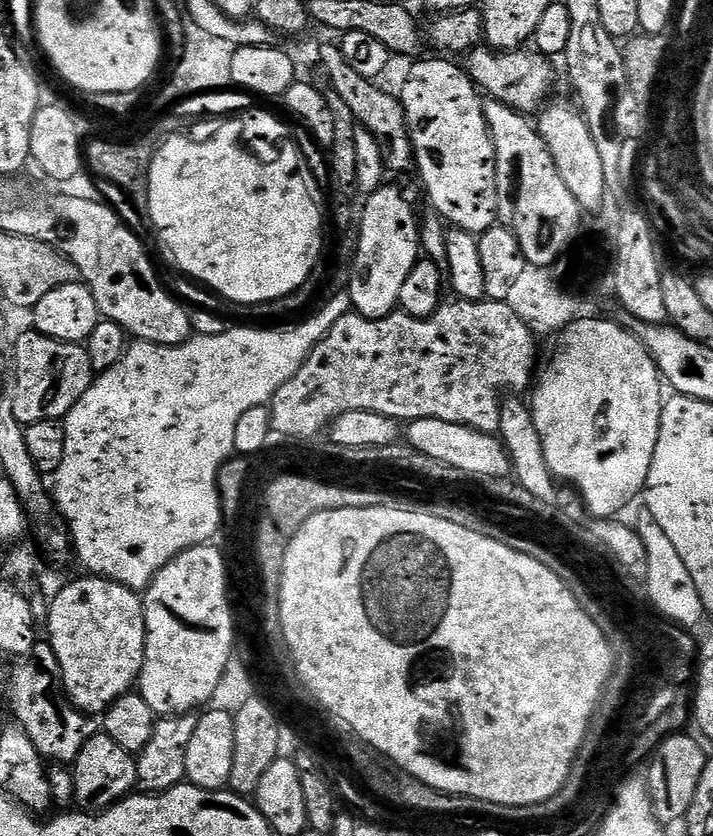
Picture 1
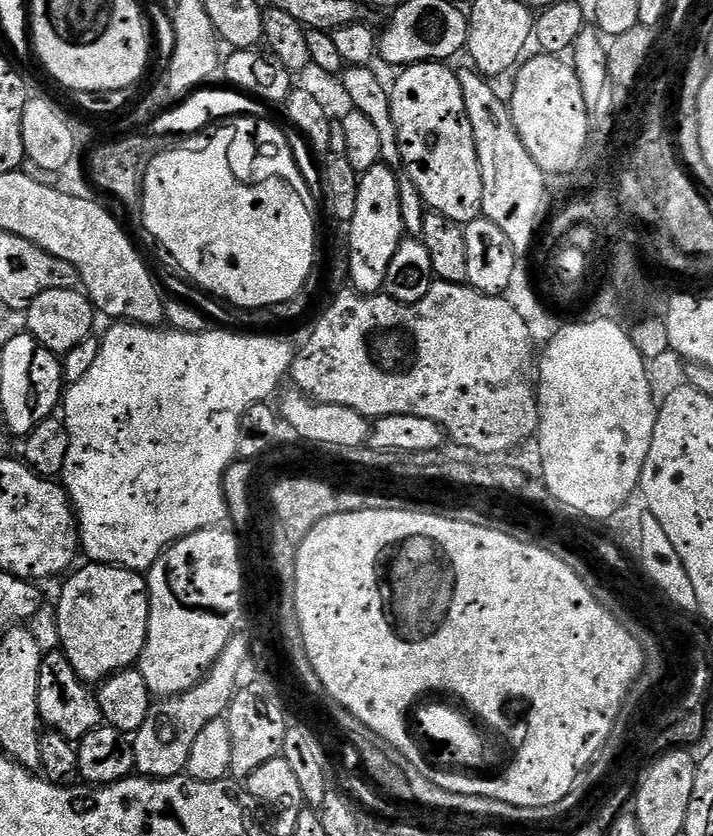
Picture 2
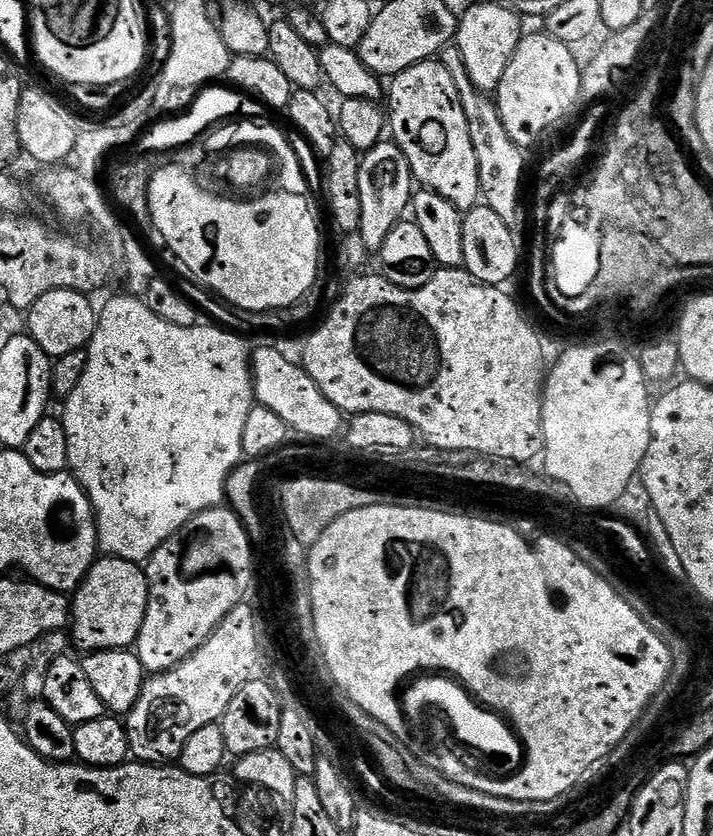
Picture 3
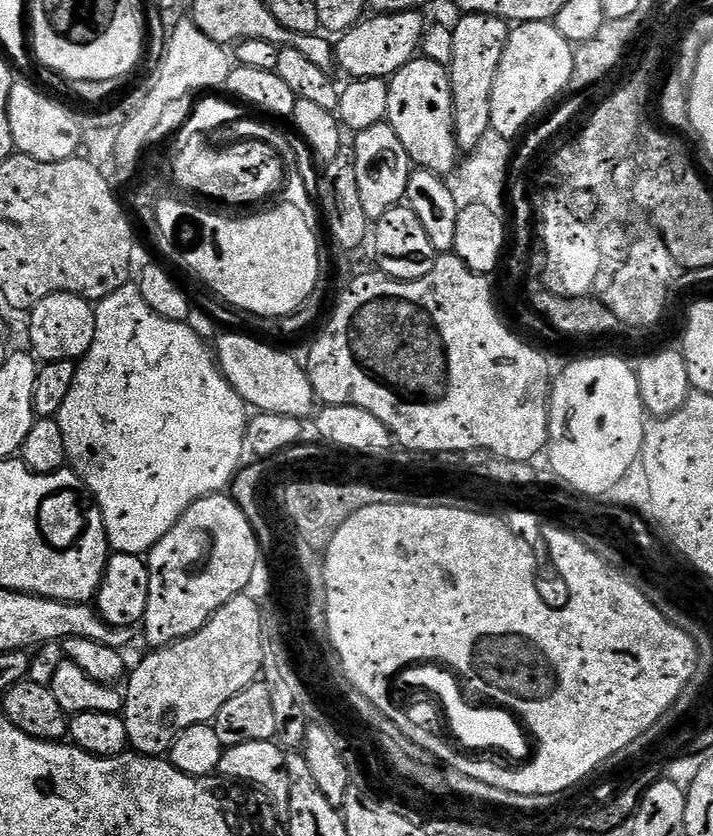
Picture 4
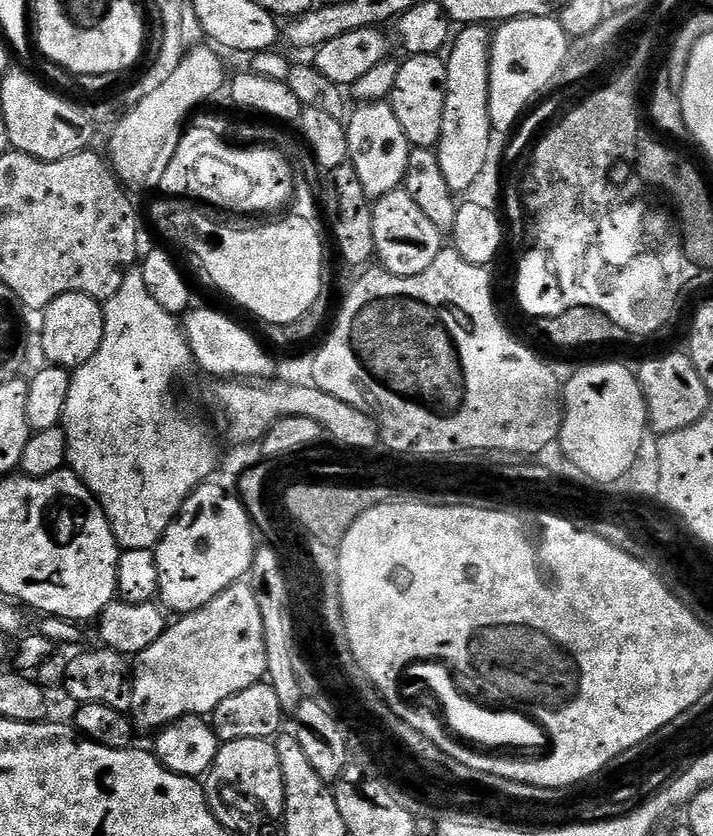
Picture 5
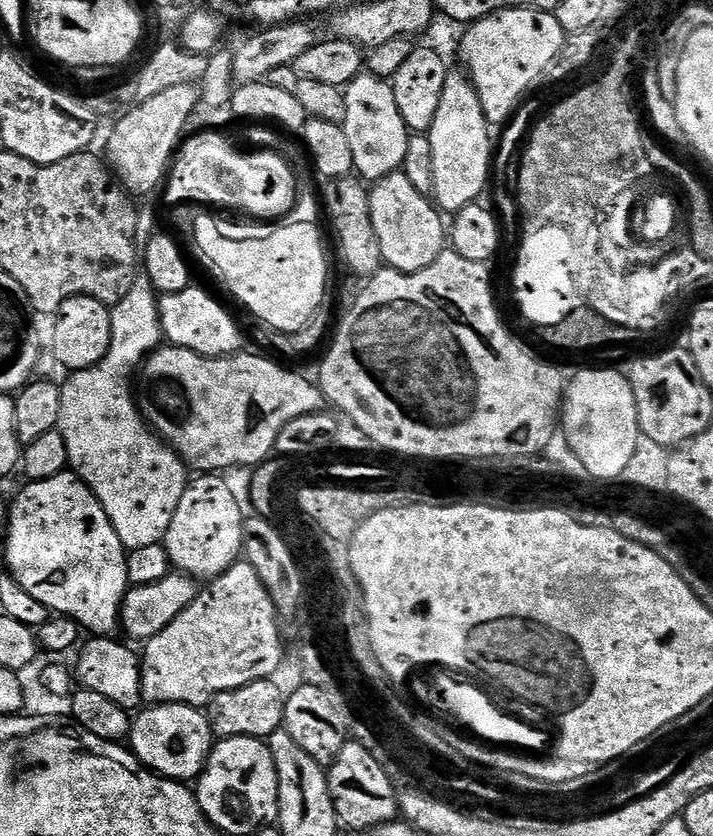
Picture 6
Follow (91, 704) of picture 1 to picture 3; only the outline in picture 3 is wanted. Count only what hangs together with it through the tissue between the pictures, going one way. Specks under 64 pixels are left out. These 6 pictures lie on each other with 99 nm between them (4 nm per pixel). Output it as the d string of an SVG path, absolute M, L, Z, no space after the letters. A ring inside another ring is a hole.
M101 555L93 564L86 578L71 597L72 618L70 636L74 644L81 648L81 653L101 652L102 650L131 649L142 630L148 605L148 573L141 565L123 560L117 556Z

